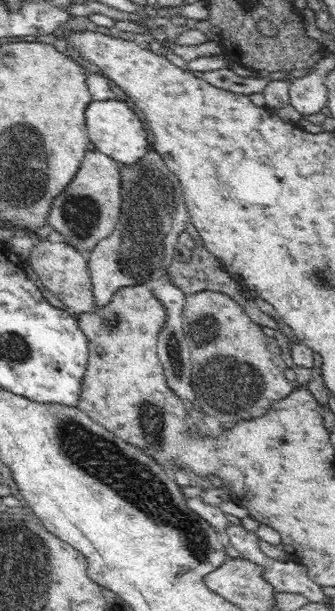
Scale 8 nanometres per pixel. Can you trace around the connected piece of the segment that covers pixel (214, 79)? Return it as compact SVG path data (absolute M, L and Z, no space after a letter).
M219 68L202 72L201 79L209 82L212 86L222 90L232 91L236 94L263 93L264 89L272 81L283 80L287 72L277 71L269 74L268 77L242 77L231 68Z

